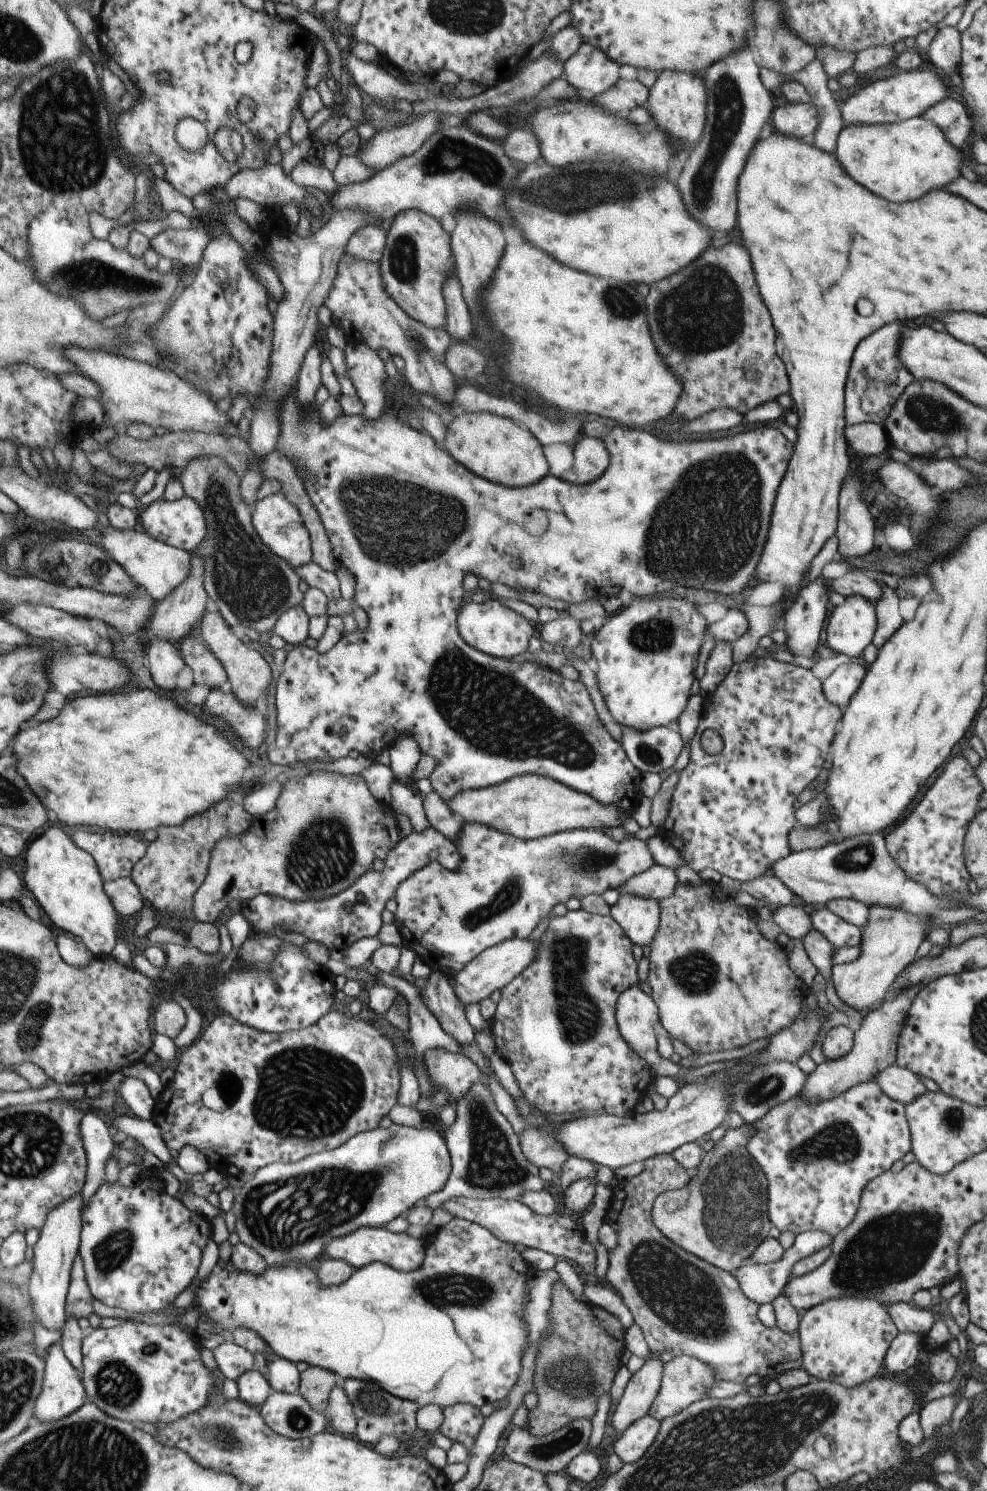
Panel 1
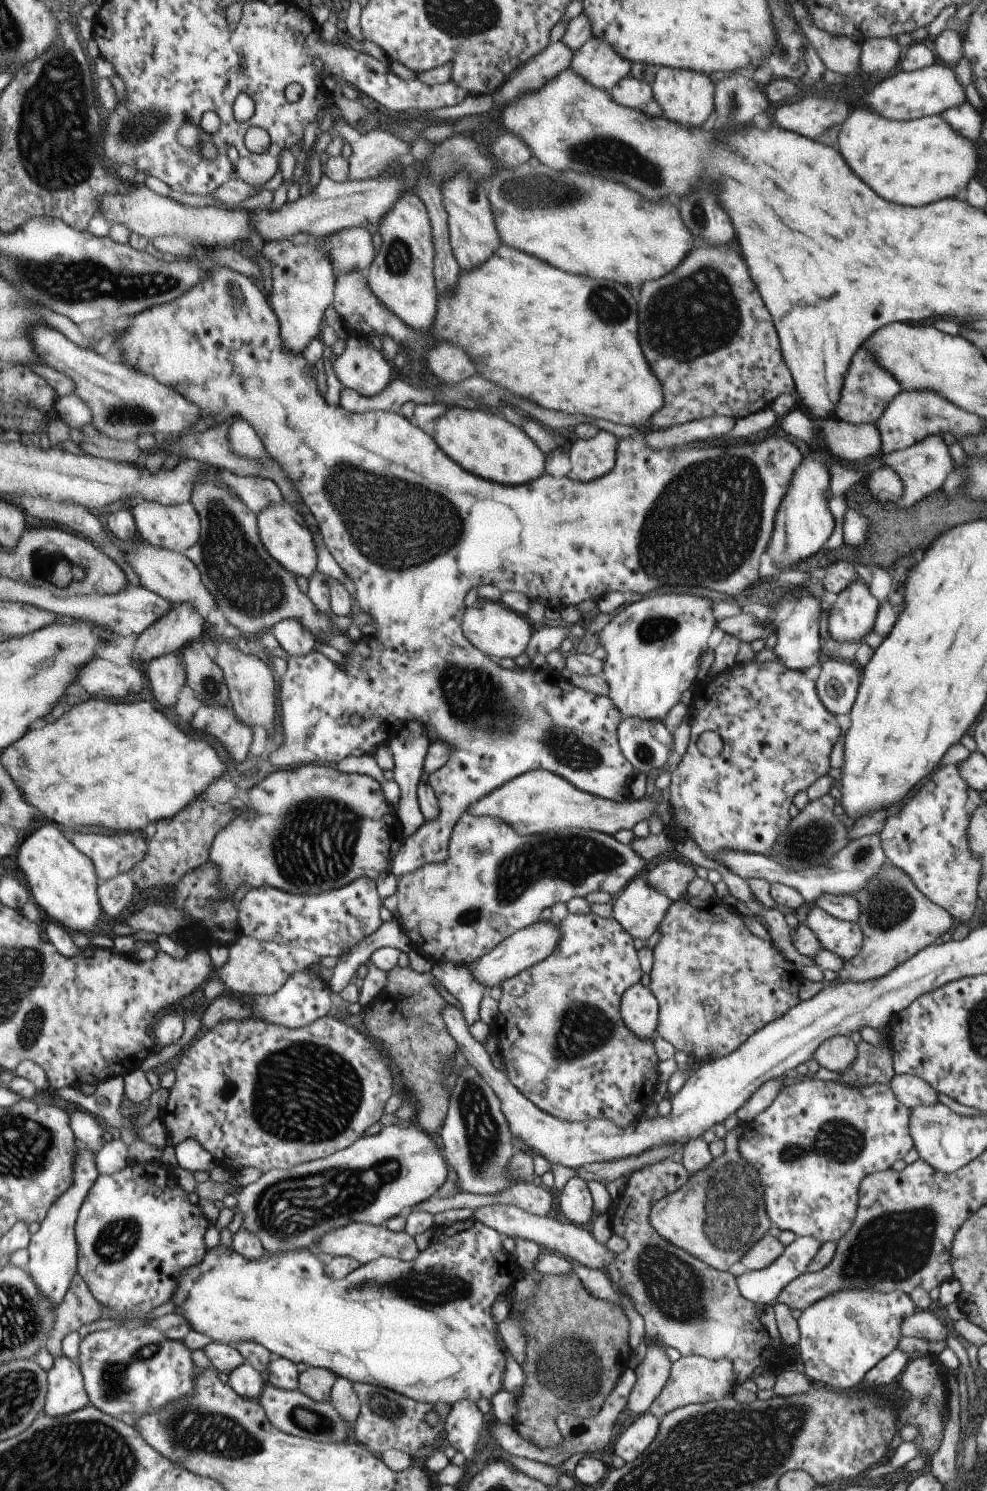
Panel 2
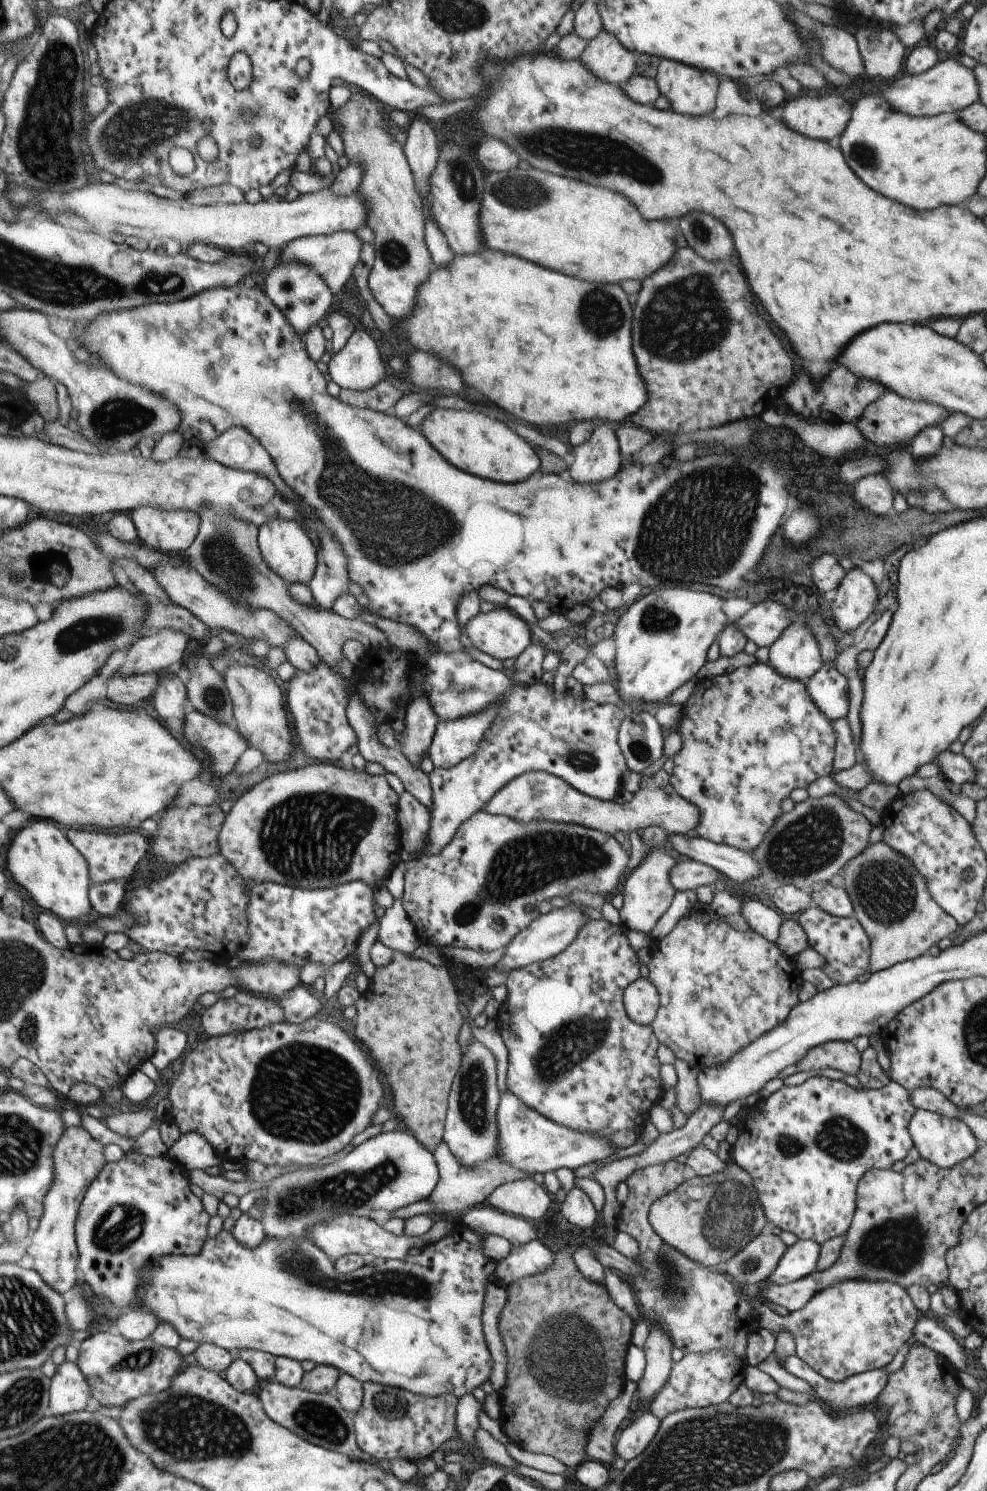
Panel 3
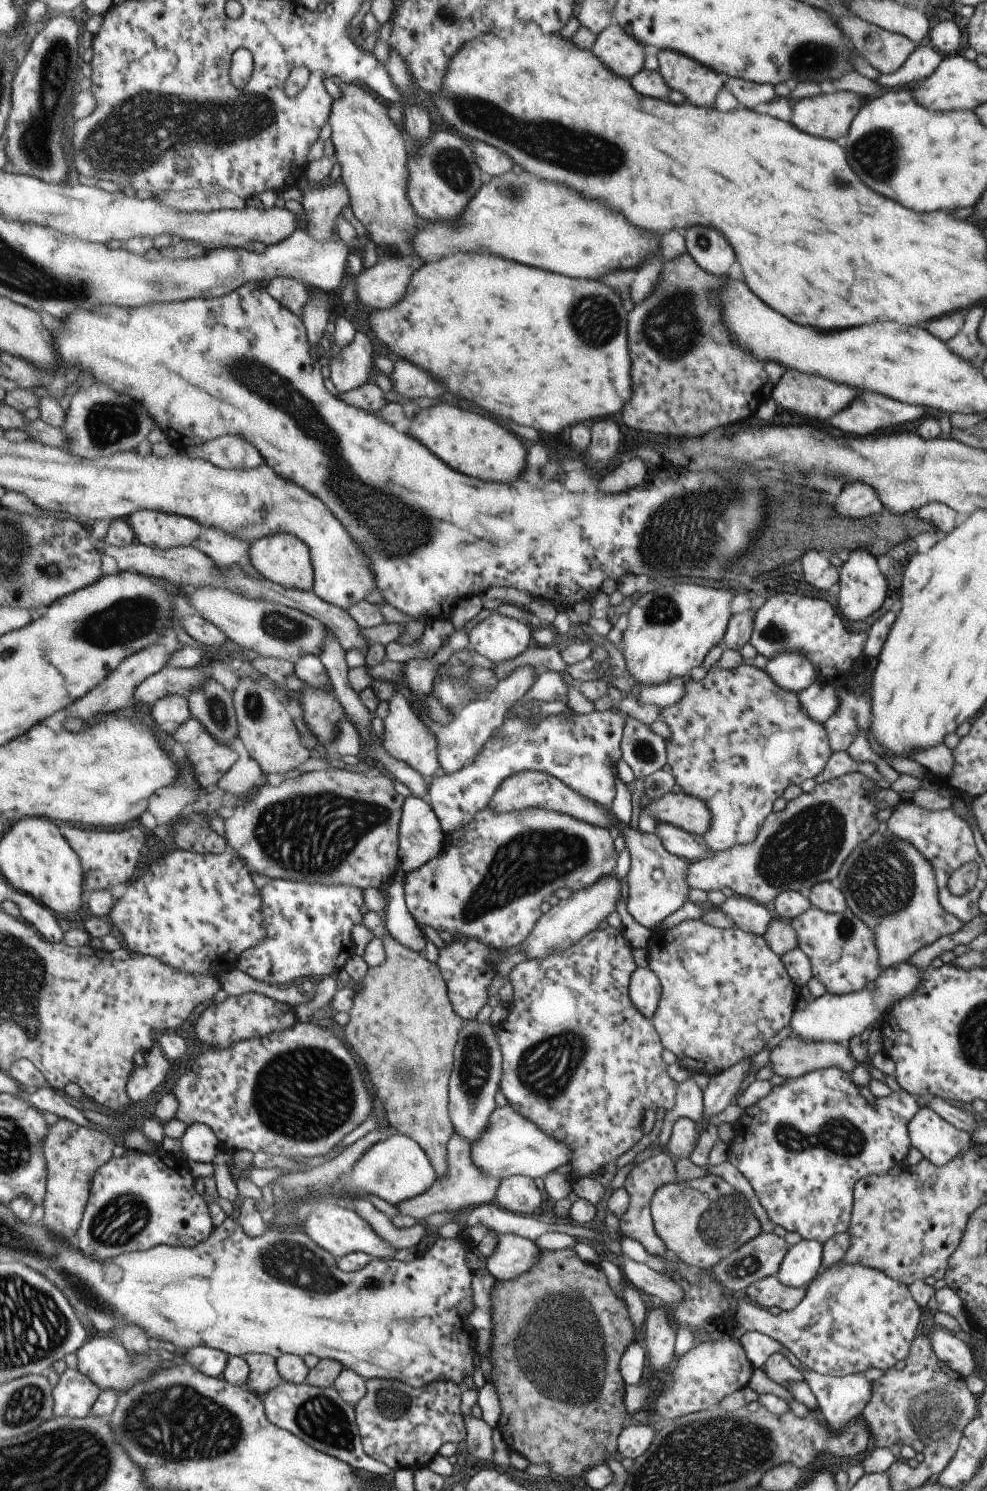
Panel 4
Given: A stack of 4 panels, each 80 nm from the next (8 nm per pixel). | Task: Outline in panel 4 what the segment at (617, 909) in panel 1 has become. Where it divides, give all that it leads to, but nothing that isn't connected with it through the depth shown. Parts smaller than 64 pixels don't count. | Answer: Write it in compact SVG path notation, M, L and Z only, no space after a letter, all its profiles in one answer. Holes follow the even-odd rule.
M621 821L615 823L614 828L612 833L618 836L616 834L620 832L630 858L630 867L625 876L627 879L626 910L633 920L651 930L666 916L685 904L690 890L686 883L689 862L683 857L667 852L655 836L655 830L652 831L644 826L635 830Z

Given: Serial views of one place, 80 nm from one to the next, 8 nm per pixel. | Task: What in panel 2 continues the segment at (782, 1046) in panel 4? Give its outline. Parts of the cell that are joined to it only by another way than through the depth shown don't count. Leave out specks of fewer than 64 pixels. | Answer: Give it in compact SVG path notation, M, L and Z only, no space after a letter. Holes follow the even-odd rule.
M837 1035L824 1040L813 1051L812 1059L827 1070L844 1071L856 1059L856 1045L849 1037Z

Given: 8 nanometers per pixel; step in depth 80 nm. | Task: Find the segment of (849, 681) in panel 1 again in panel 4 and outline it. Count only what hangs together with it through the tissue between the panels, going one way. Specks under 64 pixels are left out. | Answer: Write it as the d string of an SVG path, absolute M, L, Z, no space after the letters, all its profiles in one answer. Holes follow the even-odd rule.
M814 680L797 697L805 716L821 725L836 709L838 705L836 696L837 694L834 692L834 688L830 687L829 681Z

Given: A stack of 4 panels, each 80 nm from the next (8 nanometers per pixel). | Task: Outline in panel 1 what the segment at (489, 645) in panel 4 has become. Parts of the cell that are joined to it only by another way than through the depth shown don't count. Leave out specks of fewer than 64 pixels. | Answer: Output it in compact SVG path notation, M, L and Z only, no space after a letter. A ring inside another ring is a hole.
M487 595L481 604L465 597L456 616L458 633L461 638L475 650L489 656L508 660L515 654L521 654L527 648L531 636L535 636L536 626L527 621L522 615L501 605L497 598Z

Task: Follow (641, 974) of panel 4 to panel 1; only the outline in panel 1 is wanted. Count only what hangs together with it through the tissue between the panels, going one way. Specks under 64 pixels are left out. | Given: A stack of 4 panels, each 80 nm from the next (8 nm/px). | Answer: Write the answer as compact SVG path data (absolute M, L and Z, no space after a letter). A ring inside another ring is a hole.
M637 986L637 987L628 988L626 991L623 991L618 996L614 1015L615 1015L617 1030L619 1031L619 1034L623 1037L623 1040L625 1040L625 1042L628 1044L628 1047L631 1047L631 1052L635 1053L636 1055L639 1055L643 1060L645 1060L645 1062L650 1066L650 1071L652 1072L653 1076L669 1077L671 1078L671 1080L673 1080L673 1082L675 1082L675 1084L677 1084L678 1087L686 1083L696 1081L699 1077L708 1076L713 1071L717 1071L717 1070L720 1070L721 1068L727 1068L729 1066L733 1066L733 1064L739 1064L740 1063L739 1059L743 1058L743 1057L740 1057L737 1059L710 1063L710 1064L703 1065L701 1067L695 1067L695 1068L679 1066L677 1064L673 1064L673 1062L671 1062L669 1059L662 1059L658 1055L658 1052L656 1051L656 1037L658 1035L658 1028L659 1028L658 1010L653 1000L651 1000L651 997L649 993L647 992L646 988Z

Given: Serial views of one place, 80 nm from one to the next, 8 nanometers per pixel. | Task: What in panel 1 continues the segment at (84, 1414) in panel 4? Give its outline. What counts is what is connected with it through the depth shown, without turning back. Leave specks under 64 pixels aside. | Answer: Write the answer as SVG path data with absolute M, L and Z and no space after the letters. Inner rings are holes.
M56 1342L50 1348L50 1355L46 1360L46 1375L40 1397L37 1399L34 1422L50 1423L77 1412L90 1400L86 1391L86 1385L81 1378L81 1372L73 1366L73 1363L65 1356L61 1343Z

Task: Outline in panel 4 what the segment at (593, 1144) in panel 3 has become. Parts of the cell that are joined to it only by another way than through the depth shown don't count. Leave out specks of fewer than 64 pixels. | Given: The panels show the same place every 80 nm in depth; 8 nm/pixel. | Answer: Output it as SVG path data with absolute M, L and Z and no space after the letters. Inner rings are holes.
M505 1105L502 1108L494 1108L493 1112L489 1113L486 1129L481 1131L481 1134L472 1142L469 1151L469 1158L472 1165L485 1176L494 1176L495 1178L505 1178L511 1175L523 1175L535 1179L542 1177L547 1173L553 1172L559 1165L564 1165L570 1157L569 1150L558 1141L553 1140L550 1136L541 1132L534 1124L519 1116L513 1108Z

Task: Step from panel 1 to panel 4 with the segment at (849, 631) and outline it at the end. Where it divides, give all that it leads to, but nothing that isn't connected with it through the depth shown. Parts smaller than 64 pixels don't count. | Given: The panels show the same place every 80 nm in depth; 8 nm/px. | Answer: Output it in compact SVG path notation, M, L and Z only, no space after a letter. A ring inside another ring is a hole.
M853 549L838 569L836 610L843 620L863 620L871 616L885 600L887 583L879 570L877 559L865 549Z

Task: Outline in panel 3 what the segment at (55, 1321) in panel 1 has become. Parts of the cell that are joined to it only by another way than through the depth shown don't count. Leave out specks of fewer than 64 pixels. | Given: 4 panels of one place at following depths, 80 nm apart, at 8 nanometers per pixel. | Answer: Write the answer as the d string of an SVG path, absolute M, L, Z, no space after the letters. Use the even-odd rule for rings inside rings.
M68 1126L66 1134L58 1140L54 1148L54 1164L57 1165L57 1179L47 1193L45 1212L40 1218L40 1225L26 1245L27 1253L33 1257L33 1268L61 1294L69 1292L79 1282L79 1247L76 1235L76 1224L83 1199L91 1183L99 1176L105 1160L105 1145L95 1140L87 1129Z

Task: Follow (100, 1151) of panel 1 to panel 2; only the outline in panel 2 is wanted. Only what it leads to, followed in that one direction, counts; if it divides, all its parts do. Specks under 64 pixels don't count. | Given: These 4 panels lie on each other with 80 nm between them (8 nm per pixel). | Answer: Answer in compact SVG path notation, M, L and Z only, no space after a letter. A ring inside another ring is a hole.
M75 1108L73 1112L70 1112L69 1126L77 1141L82 1143L85 1148L89 1148L93 1154L96 1154L106 1143L103 1142L98 1119L81 1109Z

